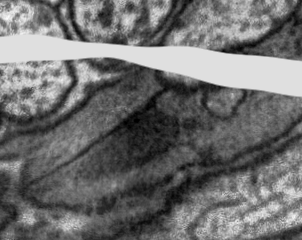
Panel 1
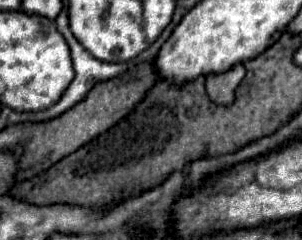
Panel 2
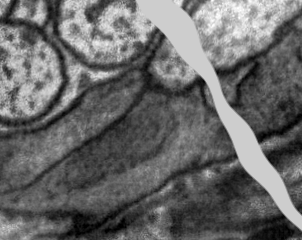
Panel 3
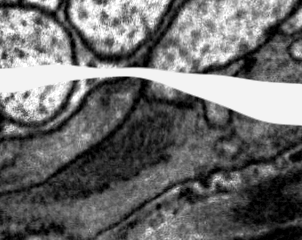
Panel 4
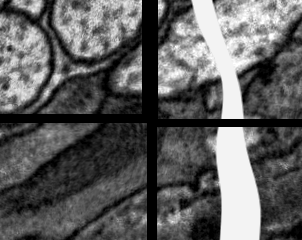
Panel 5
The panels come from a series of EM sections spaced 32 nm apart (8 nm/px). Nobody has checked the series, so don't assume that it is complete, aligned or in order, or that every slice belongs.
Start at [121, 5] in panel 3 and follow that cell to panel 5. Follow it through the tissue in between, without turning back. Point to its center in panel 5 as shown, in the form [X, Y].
[98, 9]

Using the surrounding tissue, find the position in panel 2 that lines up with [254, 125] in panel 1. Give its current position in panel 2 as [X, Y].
[255, 110]

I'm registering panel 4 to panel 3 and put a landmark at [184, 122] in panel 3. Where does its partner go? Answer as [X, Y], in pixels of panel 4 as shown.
[187, 132]

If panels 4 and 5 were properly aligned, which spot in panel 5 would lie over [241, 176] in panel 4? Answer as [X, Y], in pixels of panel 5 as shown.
[259, 168]

